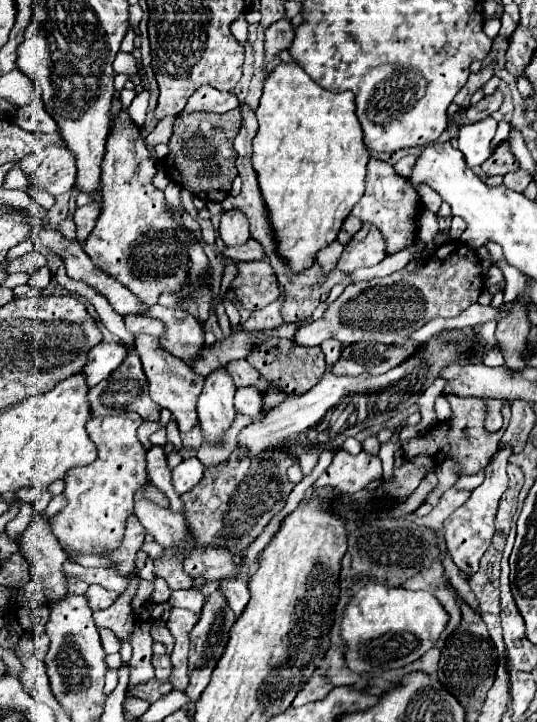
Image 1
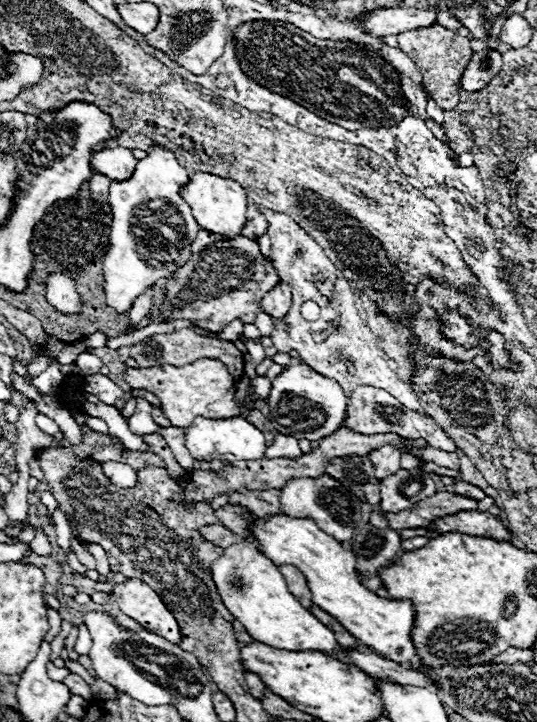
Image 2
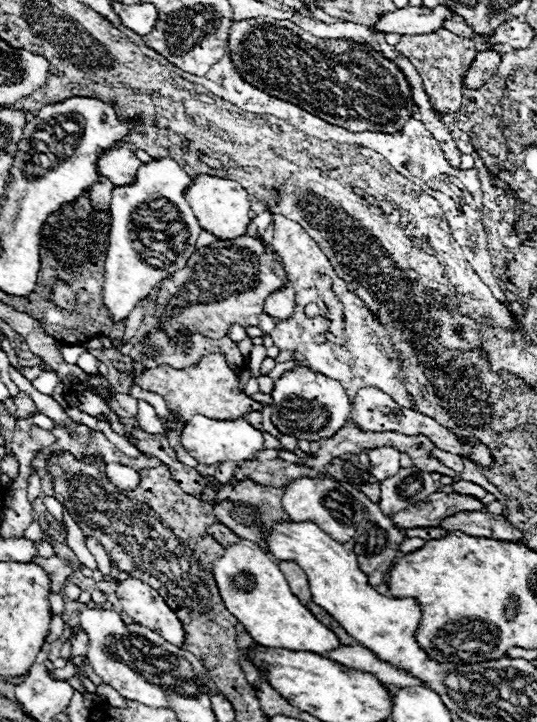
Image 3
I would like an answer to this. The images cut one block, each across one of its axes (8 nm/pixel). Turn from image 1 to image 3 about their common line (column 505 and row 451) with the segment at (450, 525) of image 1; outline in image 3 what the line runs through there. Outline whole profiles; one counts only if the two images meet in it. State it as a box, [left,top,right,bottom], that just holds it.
[350,388,494,466]

